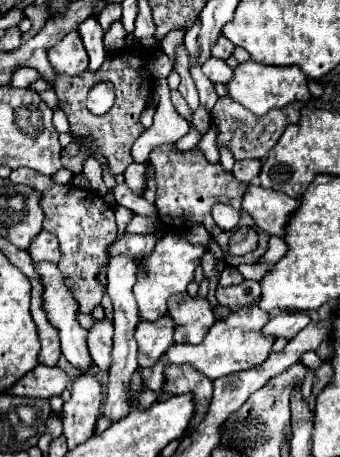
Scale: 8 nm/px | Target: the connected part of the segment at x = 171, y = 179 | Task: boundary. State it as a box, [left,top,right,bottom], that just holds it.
[150,144,256,250]

